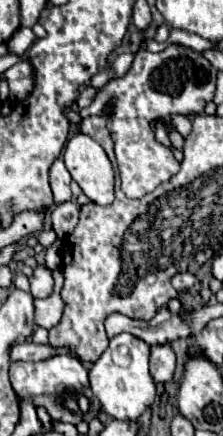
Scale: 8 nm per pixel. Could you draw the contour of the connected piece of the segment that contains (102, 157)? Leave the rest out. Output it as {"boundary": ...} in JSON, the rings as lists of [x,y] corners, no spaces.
{"boundary":[[[76,133],[64,147],[64,163],[90,201],[98,205],[114,201],[114,167],[100,143]]]}

